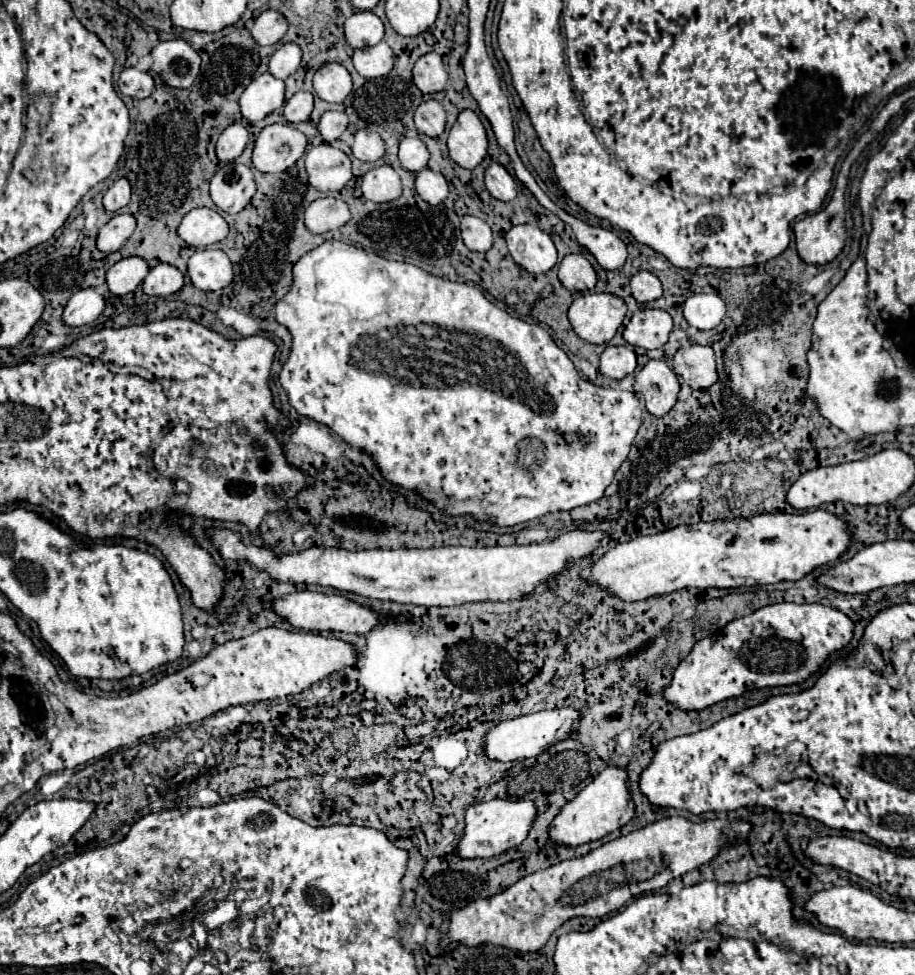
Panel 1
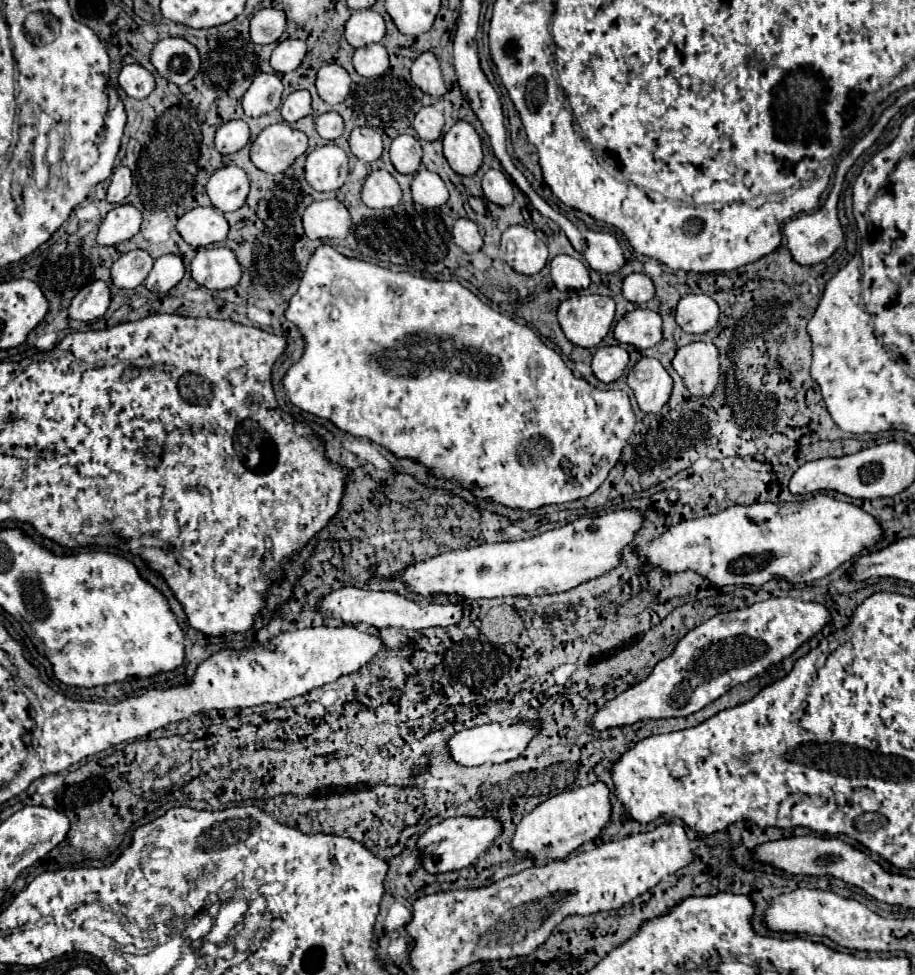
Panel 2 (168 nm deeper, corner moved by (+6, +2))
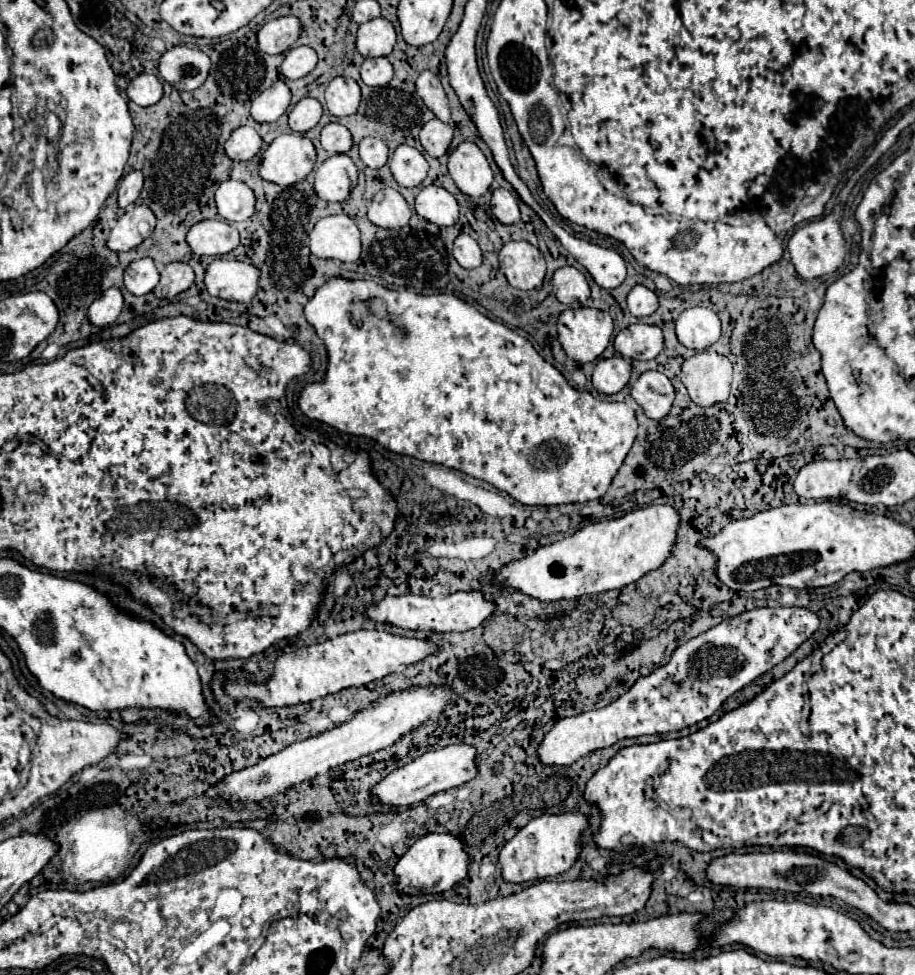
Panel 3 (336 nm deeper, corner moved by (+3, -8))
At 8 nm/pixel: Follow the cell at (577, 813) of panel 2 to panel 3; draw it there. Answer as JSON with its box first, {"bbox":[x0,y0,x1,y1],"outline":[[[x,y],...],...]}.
{"bbox":[499,813,589,883],"outline":[[[559,813],[559,815],[541,815],[531,819],[519,833],[505,843],[499,853],[499,865],[503,879],[509,883],[537,881],[545,877],[555,877],[567,871],[579,857],[583,845],[583,833],[589,827],[589,817],[583,813]]]}

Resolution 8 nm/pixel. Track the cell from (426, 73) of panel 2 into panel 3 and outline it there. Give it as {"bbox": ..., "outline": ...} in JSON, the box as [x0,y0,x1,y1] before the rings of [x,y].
{"bbox":[417,71,451,123],"outline":[[[423,71],[417,77],[417,93],[423,99],[423,103],[435,113],[437,119],[441,119],[445,123],[449,121],[449,117],[451,117],[449,101],[447,101],[447,95],[445,95],[443,87],[441,87],[441,81],[435,73]]]}

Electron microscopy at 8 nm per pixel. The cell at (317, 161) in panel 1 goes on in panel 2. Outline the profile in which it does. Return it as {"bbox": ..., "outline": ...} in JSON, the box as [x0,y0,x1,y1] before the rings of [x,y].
{"bbox":[306,145,348,191],"outline":[[[338,145],[314,149],[306,159],[306,181],[316,191],[336,191],[348,179],[348,155]]]}

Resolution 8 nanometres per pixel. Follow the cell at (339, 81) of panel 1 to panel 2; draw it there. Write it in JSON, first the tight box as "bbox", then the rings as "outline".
{"bbox":[316,65,350,103],"outline":[[[324,65],[316,75],[316,89],[326,103],[342,103],[350,91],[350,75],[340,65]]]}

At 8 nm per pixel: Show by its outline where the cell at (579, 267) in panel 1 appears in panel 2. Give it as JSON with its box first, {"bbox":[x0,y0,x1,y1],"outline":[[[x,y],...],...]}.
{"bbox":[550,255,590,293],"outline":[[[570,255],[554,257],[550,261],[550,275],[560,293],[582,291],[582,289],[588,289],[588,285],[590,285],[586,265]]]}

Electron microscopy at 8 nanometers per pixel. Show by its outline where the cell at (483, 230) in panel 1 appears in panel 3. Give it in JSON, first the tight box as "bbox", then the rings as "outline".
{"bbox":[453,233,481,269],"outline":[[[461,233],[455,239],[455,247],[453,247],[453,257],[457,259],[457,263],[465,269],[475,269],[481,265],[481,249],[479,243],[471,237]]]}

